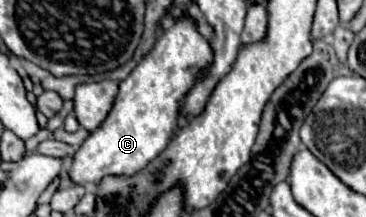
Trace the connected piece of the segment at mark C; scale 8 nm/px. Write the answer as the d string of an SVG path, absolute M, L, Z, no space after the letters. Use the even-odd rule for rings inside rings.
M190 17L174 21L170 29L158 37L154 49L132 69L126 81L120 83L118 95L106 119L86 137L72 157L68 177L74 185L98 185L108 175L136 175L156 155L160 155L172 139L176 117L184 93L192 87L192 73L208 65L208 41L196 31Z

